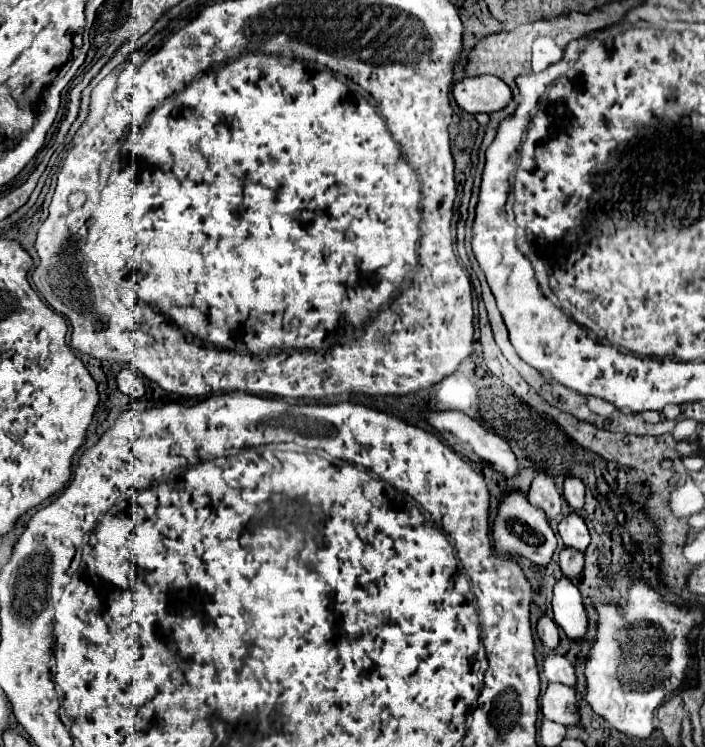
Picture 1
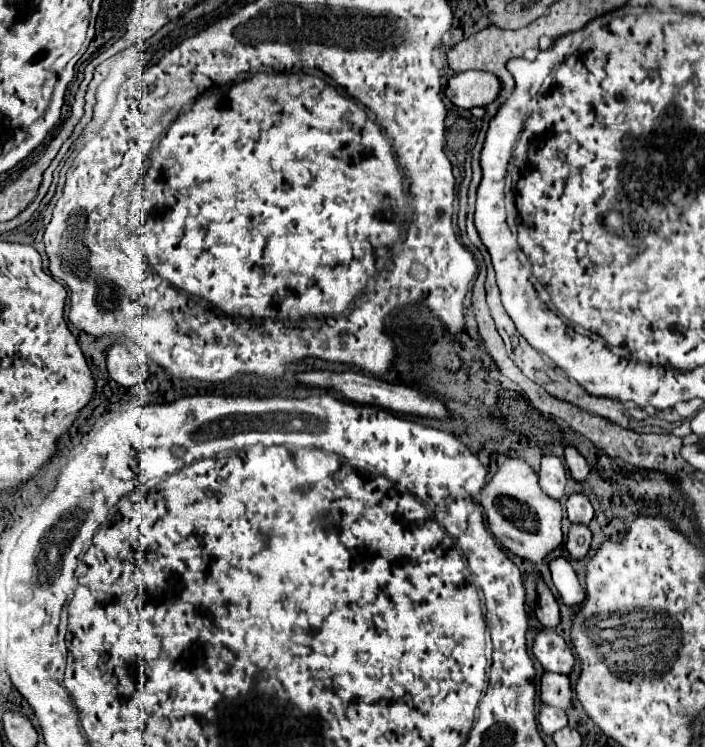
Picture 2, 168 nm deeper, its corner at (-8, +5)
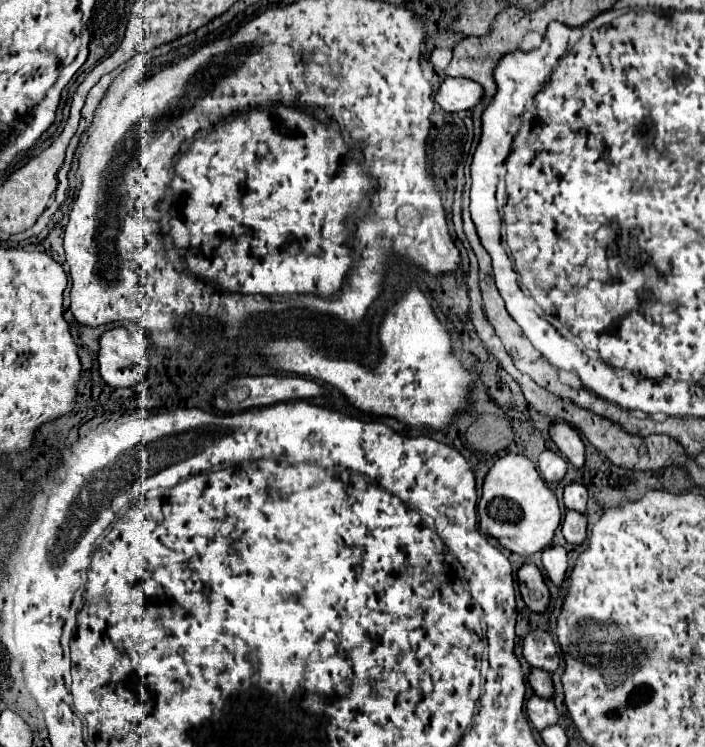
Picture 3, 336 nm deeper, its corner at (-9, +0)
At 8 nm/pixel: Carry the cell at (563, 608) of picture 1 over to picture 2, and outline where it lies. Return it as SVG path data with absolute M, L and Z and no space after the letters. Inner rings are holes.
M564 555L556 557L550 563L550 573L552 573L552 581L566 605L580 605L580 601L584 601L584 591L578 583L578 577Z

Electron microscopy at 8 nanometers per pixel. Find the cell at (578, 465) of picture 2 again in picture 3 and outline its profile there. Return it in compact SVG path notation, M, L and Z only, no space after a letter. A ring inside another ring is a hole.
M559 422L551 428L551 438L553 442L557 444L559 452L575 466L575 468L583 468L583 452L585 452L585 446L577 434L575 428L571 428L569 424L565 422Z

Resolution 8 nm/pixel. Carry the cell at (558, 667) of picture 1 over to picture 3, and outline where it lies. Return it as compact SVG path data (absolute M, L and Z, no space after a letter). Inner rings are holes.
M531 630L523 640L523 656L533 668L555 672L561 664L559 648L553 636L545 630Z

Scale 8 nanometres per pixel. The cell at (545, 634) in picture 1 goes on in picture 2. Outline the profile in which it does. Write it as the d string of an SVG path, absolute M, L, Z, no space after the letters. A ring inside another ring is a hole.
M540 577L536 581L538 587L538 603L536 603L536 617L544 627L556 627L560 621L560 613L558 613L558 603L552 595L552 591L548 589L548 585L544 583L544 579Z

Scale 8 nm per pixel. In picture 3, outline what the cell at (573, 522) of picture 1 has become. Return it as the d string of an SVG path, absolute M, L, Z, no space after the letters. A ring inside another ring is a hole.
M569 484L565 486L565 508L569 510L577 510L579 514L587 514L587 490L583 484Z

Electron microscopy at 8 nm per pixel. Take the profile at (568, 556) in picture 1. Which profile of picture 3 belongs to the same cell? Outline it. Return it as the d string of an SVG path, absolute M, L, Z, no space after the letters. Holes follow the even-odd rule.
M567 510L565 522L563 522L563 536L569 544L579 546L587 538L587 518L579 512Z

